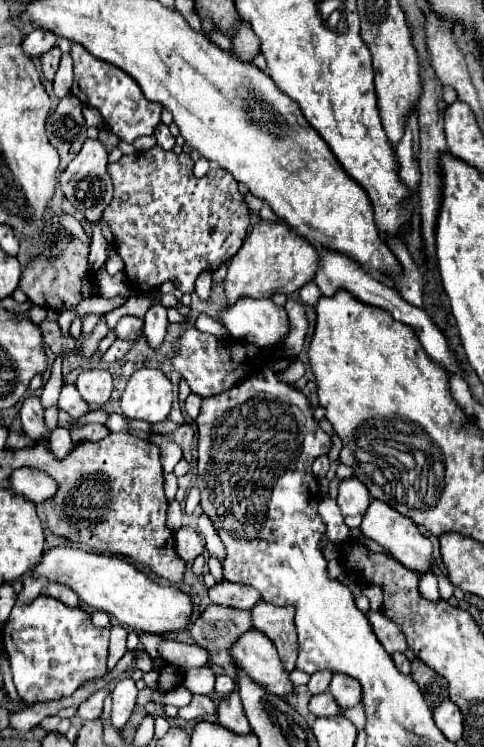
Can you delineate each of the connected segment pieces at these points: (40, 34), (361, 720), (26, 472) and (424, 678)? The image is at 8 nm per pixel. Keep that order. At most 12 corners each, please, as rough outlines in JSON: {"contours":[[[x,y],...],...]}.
{"contours":[[[35,29],[25,35],[21,49],[27,57],[39,57],[55,43],[53,33]],[[355,705],[343,715],[363,731],[365,713],[363,705]],[[31,467],[9,477],[13,493],[33,503],[47,501],[57,491],[49,475]],[[423,661],[411,663],[411,677],[431,709],[449,701],[447,681]]]}

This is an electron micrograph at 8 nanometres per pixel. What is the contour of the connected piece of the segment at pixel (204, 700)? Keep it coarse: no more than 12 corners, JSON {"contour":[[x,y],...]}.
{"contour":[[193,695],[179,709],[183,719],[207,719],[215,713],[211,697]]}

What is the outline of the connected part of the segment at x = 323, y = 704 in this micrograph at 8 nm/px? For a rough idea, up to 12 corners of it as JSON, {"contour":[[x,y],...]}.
{"contour":[[329,691],[313,695],[309,711],[315,717],[337,715],[337,703]]}

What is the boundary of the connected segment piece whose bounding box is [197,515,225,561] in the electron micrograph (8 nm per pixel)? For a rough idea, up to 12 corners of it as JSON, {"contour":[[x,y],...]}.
{"contour":[[205,515],[197,533],[203,535],[209,555],[225,559],[225,547]]}

